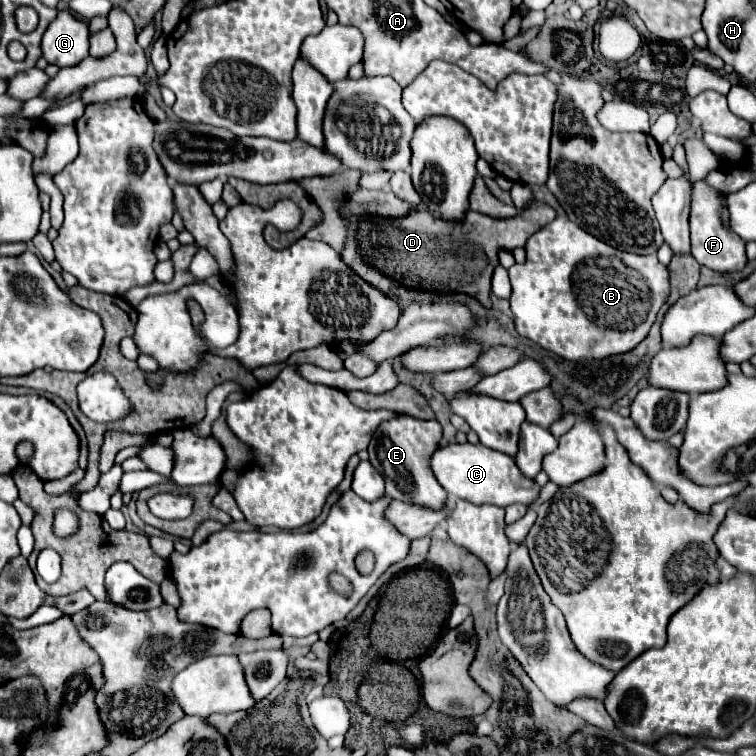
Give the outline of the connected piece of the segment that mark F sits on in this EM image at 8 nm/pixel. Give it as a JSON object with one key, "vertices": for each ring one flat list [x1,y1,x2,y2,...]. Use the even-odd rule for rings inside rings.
{"vertices":[[700,180,694,182,692,192,692,212,690,212,690,240,692,240,692,256,700,266,706,266,716,272,740,272,748,258,746,258,746,240,736,236,732,230,728,230,722,222,722,210,724,210,724,196,712,188,708,182]]}

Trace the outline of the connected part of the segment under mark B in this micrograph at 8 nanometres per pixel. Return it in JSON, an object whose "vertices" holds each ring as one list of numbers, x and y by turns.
{"vertices":[[556,216,550,224,546,224,546,228,540,228,538,232,534,232,534,236,530,236,526,240,526,262,524,264,514,264,508,274,510,274,510,282,512,282,512,296,510,296,510,304,512,304,512,312,514,312,514,326,516,332,536,344,540,344,544,350,558,354,564,360,604,360,606,356,618,356,622,352,630,352,630,348,636,348,640,344,642,338,646,338,646,332,652,328,658,310,666,304,668,294,670,294,670,284,668,284,668,268,664,264,660,264,660,260,656,256,636,256,636,254,628,254,628,252,620,252,604,242,600,242,598,238,594,238,592,234,584,232,580,226,576,226,574,222,570,222,566,216]]}

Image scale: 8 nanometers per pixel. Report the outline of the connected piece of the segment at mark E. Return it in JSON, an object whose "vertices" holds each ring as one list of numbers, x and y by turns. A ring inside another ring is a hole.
{"vertices":[[398,414,396,418,386,420,376,428,372,442,368,446,368,454,372,466,386,480,386,494,392,500,402,500,408,504,418,504,434,510,448,506,448,494,442,486,438,486,428,466,428,458,436,450,440,436,442,428,436,420,418,420,410,414]]}

